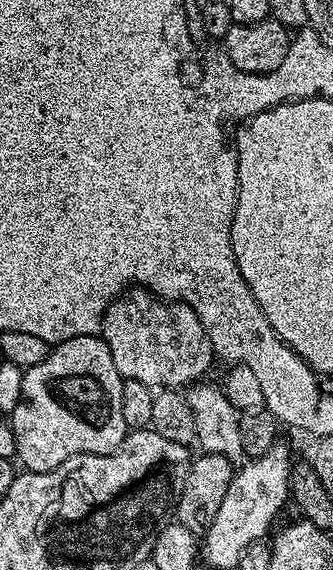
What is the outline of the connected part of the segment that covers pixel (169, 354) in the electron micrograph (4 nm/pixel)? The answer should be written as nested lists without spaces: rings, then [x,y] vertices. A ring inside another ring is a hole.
[[[146,289],[128,290],[109,305],[103,315],[101,338],[109,345],[113,365],[123,380],[141,381],[152,389],[194,384],[213,364],[211,342],[195,310],[182,301],[158,298]]]

